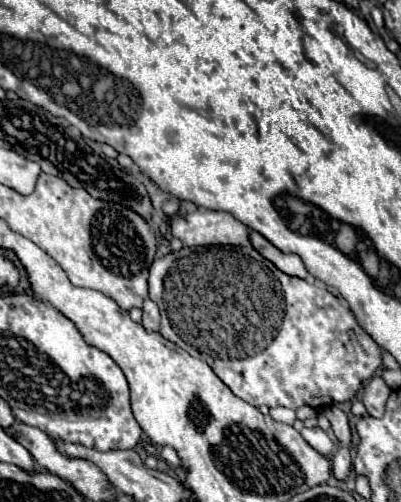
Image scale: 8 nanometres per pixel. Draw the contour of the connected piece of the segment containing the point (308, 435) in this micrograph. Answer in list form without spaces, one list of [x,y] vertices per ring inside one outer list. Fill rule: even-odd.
[[[320,427],[302,429],[302,437],[304,437],[318,453],[322,453],[322,455],[330,455],[334,449],[334,442]]]

